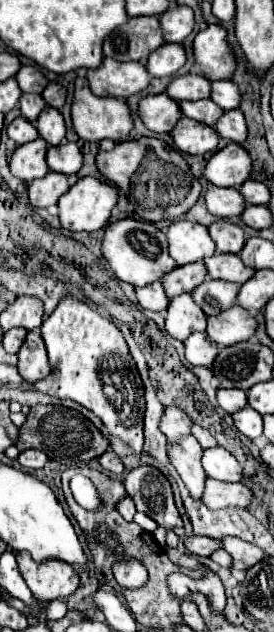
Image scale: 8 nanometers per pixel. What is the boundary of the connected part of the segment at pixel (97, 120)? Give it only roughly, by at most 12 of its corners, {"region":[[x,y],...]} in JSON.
{"region":[[84,71],[74,83],[72,125],[84,141],[126,141],[124,99],[96,97]]}

